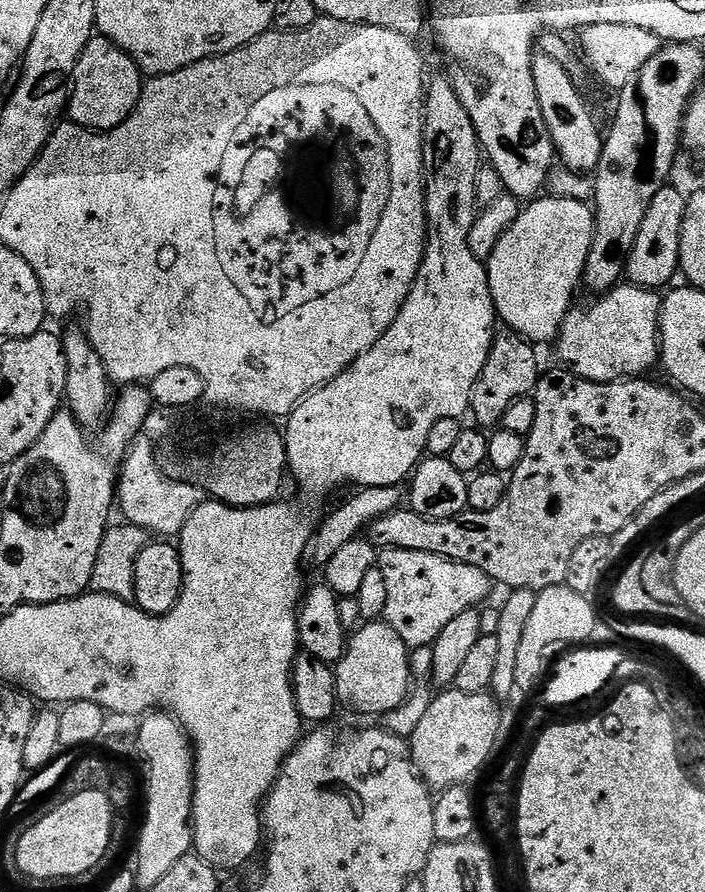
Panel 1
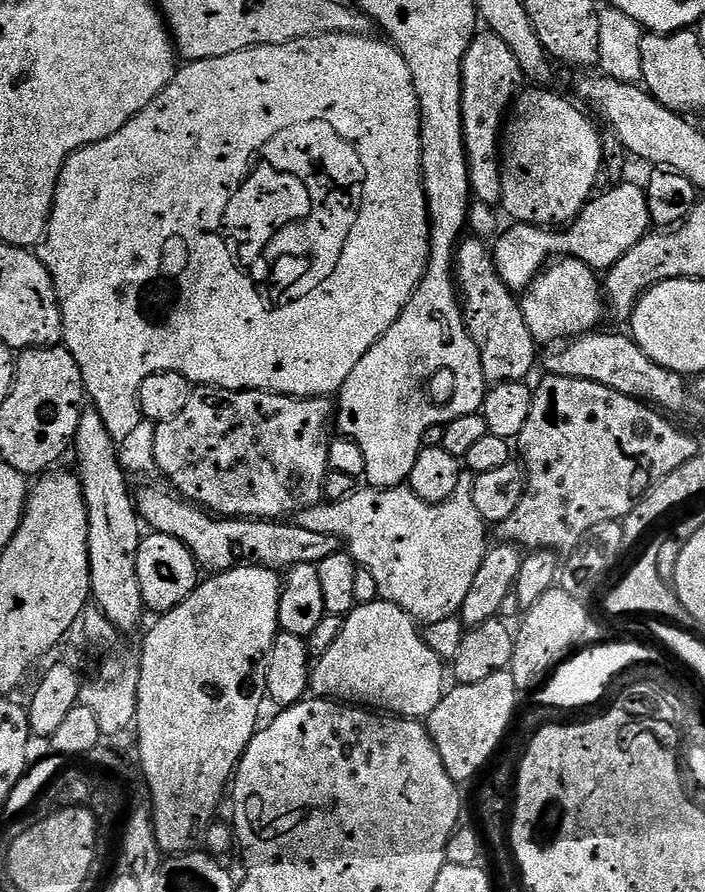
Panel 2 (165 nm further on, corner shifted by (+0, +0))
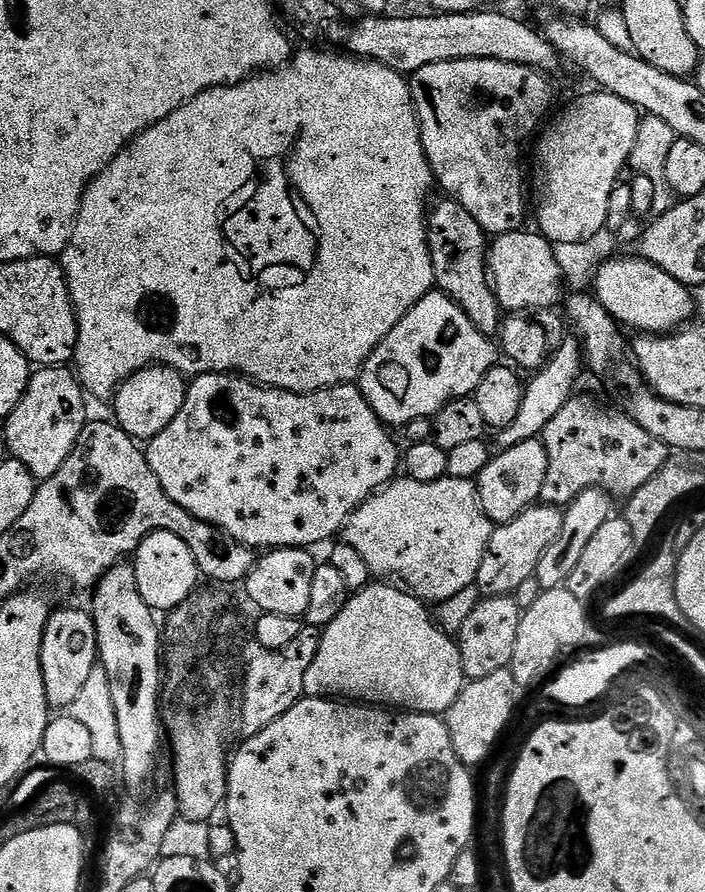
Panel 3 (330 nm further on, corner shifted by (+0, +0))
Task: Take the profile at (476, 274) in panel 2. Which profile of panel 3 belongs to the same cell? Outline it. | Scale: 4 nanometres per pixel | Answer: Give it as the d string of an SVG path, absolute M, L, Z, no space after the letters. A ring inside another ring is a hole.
M440 198L431 205L428 214L428 249L434 262L435 287L452 299L457 306L478 326L482 335L492 338L497 335L502 325L502 309L492 288L492 277L488 271L488 253L490 240L474 222L457 200Z

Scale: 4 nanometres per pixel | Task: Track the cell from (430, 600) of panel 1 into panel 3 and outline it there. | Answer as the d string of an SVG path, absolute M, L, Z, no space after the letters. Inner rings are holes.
M450 475L438 482L397 478L362 506L358 506L358 510L354 510L352 517L344 524L343 543L358 550L359 556L366 561L366 566L370 566L373 577L395 578L425 604L442 604L448 598L453 598L454 594L475 585L478 566L482 566L486 546L492 537L494 525L492 519L480 508L480 495L476 485L476 480L463 480Z

